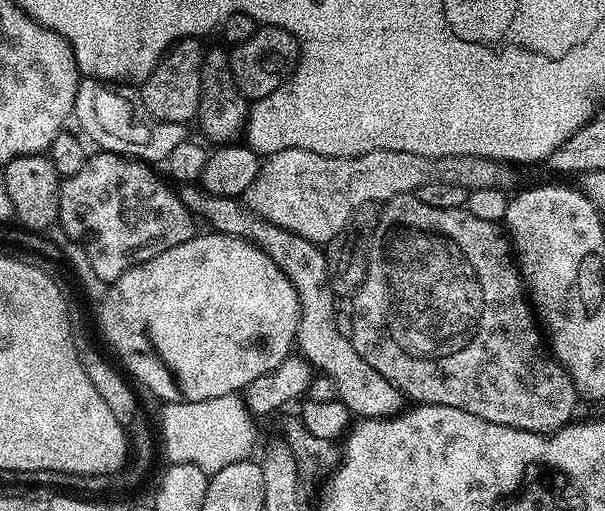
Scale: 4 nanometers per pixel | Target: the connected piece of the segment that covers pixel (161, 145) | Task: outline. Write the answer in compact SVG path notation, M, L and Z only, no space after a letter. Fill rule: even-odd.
M82 79L78 83L78 94L74 104L73 116L78 117L82 129L90 133L95 141L95 146L106 151L113 151L127 157L135 158L147 163L165 162L167 151L174 146L176 134L175 126L170 123L162 123L158 128L158 145L154 142L155 122L140 108L139 102L130 97L122 87L111 87L107 82L93 79Z

